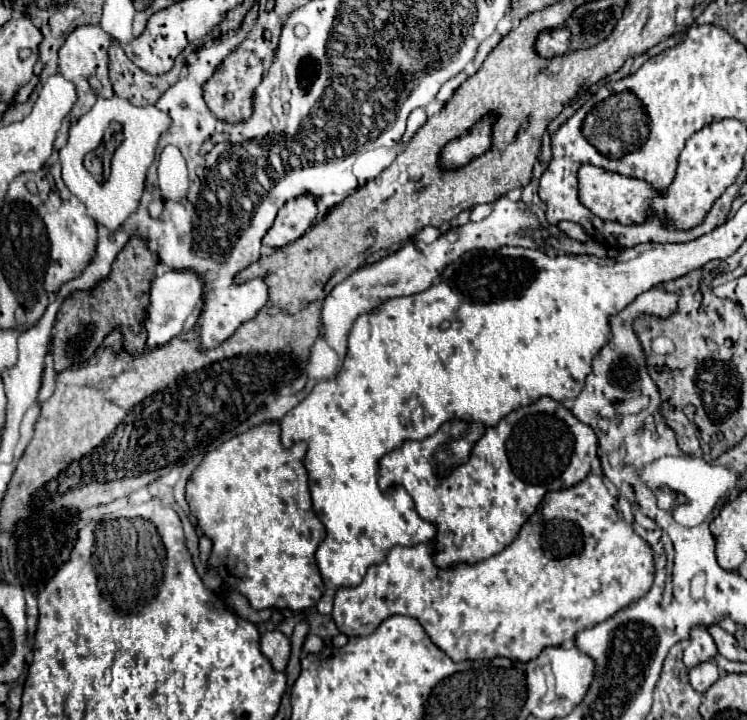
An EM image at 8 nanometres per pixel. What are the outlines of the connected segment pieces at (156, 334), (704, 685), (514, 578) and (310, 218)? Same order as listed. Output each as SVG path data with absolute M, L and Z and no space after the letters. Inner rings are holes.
M167 271L165 275L155 277L155 281L151 285L151 301L149 301L149 311L147 311L147 319L145 319L147 349L163 347L171 339L175 339L183 331L187 317L201 303L201 297L203 297L203 281L195 273Z
M705 661L705 663L697 665L697 669L691 669L689 677L691 677L693 689L699 693L705 693L719 679L719 669L713 661Z
M587 475L581 483L553 491L543 497L535 517L529 519L517 537L499 553L477 563L457 563L441 569L433 563L433 543L419 543L413 547L393 547L387 559L367 569L367 575L357 587L339 589L333 605L333 621L341 633L369 635L385 617L407 615L421 623L431 641L447 653L453 661L509 657L517 661L535 659L545 647L557 647L573 639L579 631L589 629L621 611L625 605L641 599L653 583L653 551L641 537L625 523L617 511L617 497L609 493L603 479ZM545 549L581 549L571 557L553 557Z
M299 197L289 205L283 205L273 227L263 237L265 247L285 247L299 239L313 223L317 215L317 201L313 197Z

